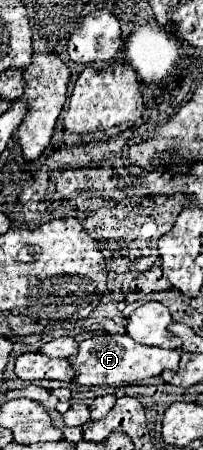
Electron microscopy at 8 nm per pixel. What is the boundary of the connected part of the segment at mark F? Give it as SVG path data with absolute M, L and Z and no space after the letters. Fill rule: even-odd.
M127 334L91 336L79 344L79 352L69 358L75 370L75 382L85 386L129 386L137 380L159 376L163 370L179 366L179 350L161 350L155 346L141 346Z

